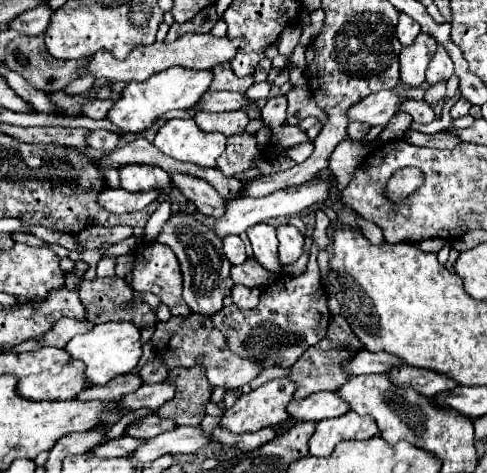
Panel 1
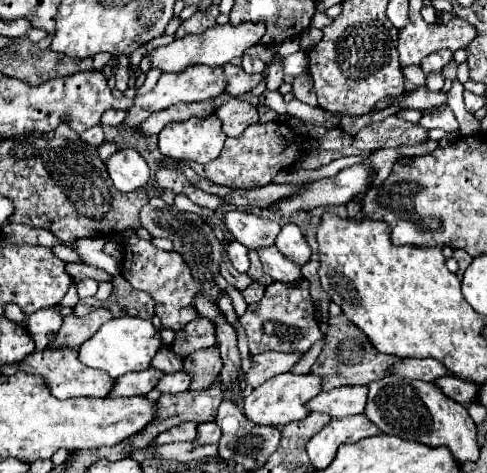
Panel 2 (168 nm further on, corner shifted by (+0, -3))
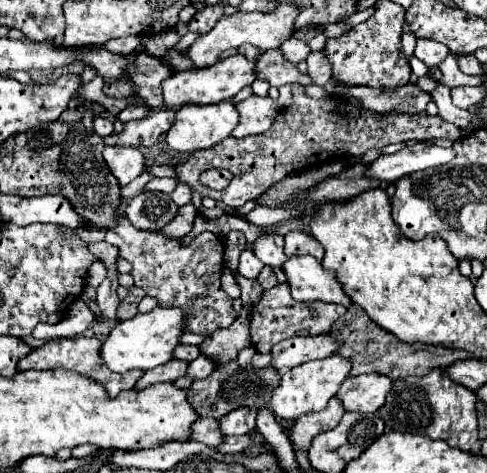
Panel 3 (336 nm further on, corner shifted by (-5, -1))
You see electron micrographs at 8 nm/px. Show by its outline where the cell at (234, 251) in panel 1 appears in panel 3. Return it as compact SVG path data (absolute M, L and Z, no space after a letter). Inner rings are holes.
M244 250L242 256L240 256L240 264L238 264L238 274L246 276L246 278L258 278L258 274L262 272L264 264L258 262L258 258L254 256L254 252L250 250Z

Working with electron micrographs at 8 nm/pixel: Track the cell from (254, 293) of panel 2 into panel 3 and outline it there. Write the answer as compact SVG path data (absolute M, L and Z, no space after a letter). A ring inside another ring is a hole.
M264 266L264 270L262 270L262 272L260 272L260 276L258 276L258 282L260 282L260 286L262 286L264 290L270 290L272 286L276 286L276 284L278 284L276 274L274 274L274 270L272 270L270 266Z

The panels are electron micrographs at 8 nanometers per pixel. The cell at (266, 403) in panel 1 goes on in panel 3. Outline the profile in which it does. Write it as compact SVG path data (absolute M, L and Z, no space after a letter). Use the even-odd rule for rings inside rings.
M338 354L322 358L322 360L310 360L310 362L304 362L300 366L294 366L292 370L288 370L284 374L278 390L274 390L274 394L272 394L272 400L270 400L272 412L280 420L296 420L302 414L324 410L328 400L332 396L336 396L338 386L348 378L350 368L352 368L352 362L342 358L342 356L338 356Z

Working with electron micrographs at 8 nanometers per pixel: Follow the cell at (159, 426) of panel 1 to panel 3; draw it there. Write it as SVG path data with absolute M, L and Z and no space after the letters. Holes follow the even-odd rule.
M200 418L192 426L192 438L208 446L220 446L224 440L224 434L220 432L220 422L216 418Z

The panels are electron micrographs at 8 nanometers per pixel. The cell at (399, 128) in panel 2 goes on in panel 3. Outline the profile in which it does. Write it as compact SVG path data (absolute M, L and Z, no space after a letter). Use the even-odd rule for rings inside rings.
M292 84L292 104L278 114L274 126L270 126L266 134L256 134L246 138L228 136L210 150L200 150L190 154L186 164L176 166L176 172L180 176L180 182L188 184L192 190L200 192L202 196L212 196L220 204L240 208L248 200L256 200L274 182L286 178L292 172L310 168L316 162L326 162L330 158L360 156L372 148L384 148L388 144L398 144L398 142L410 142L410 140L420 142L434 138L460 140L460 136L462 136L460 128L442 120L440 116L428 116L426 112L378 114L366 110L360 104L348 104L348 102L342 104L338 100L314 100L306 96L302 84ZM208 168L226 168L234 174L234 178L224 190L220 192L210 190L200 182L200 174Z

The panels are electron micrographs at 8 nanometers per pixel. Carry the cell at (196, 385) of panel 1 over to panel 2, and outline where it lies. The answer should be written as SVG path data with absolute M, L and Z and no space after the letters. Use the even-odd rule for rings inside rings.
M217 346L209 348L209 350L193 352L193 356L187 356L185 364L183 364L183 372L187 372L191 376L189 390L209 388L219 378L221 366L223 366L223 362L219 358Z

